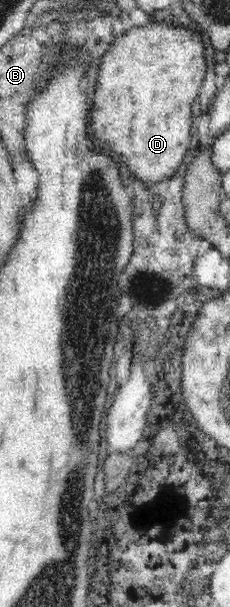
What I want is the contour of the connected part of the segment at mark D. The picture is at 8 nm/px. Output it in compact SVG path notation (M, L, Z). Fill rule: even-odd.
M147 23L145 27L132 27L127 31L117 35L115 41L109 45L108 50L103 54L101 67L99 67L99 79L97 79L97 87L95 87L95 95L93 95L92 107L95 111L90 113L90 135L99 143L105 143L109 147L111 153L115 153L115 157L127 167L129 175L135 176L142 185L153 185L157 182L166 182L172 179L177 169L181 166L185 153L190 149L191 142L191 105L198 98L201 84L203 83L206 66L203 53L203 34L197 31L189 31L183 27L173 27L167 23Z

